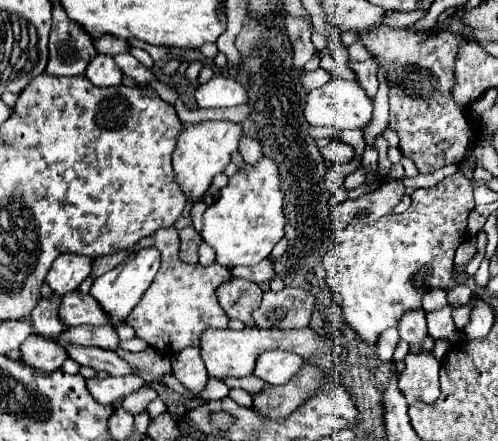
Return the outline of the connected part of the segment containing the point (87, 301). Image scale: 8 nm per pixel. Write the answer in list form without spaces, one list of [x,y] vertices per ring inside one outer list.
[[[71,291],[63,295],[63,305],[59,309],[59,315],[63,317],[65,325],[69,327],[81,327],[81,325],[113,325],[111,317],[101,309],[101,305],[87,293]]]

